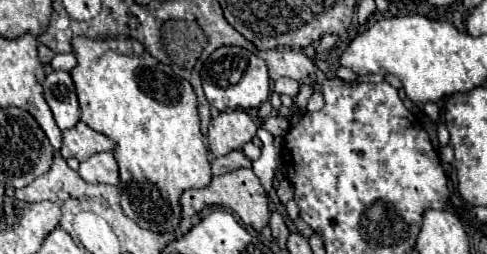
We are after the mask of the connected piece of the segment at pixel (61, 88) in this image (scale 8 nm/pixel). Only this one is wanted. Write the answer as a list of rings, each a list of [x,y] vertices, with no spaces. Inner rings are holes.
[[[51,72],[43,82],[43,96],[61,130],[67,130],[79,122],[81,112],[69,72]]]

